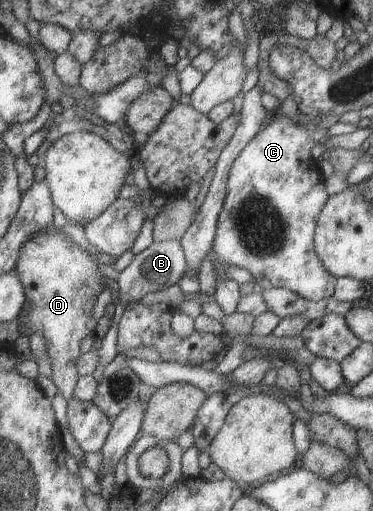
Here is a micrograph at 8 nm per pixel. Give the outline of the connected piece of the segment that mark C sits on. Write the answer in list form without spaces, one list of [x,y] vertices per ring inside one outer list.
[[[274,110],[269,115],[266,123],[264,123],[260,128],[260,131],[258,131],[258,133],[256,133],[248,143],[246,143],[244,149],[238,153],[238,157],[232,160],[232,165],[228,171],[226,179],[226,195],[224,196],[220,213],[218,213],[216,219],[215,236],[212,242],[212,247],[210,247],[211,253],[207,255],[207,259],[210,261],[210,264],[214,269],[216,282],[230,279],[226,274],[226,268],[224,267],[225,263],[246,269],[251,273],[255,283],[258,284],[260,289],[270,289],[270,287],[284,288],[288,289],[288,291],[292,291],[292,293],[296,293],[298,297],[308,301],[318,301],[333,295],[337,277],[332,277],[332,275],[322,267],[322,262],[318,259],[318,255],[316,255],[313,247],[313,233],[316,220],[318,215],[320,215],[320,211],[322,211],[322,207],[324,207],[328,196],[324,189],[323,175],[317,166],[318,162],[314,161],[314,159],[310,157],[310,149],[312,149],[316,143],[324,143],[324,141],[326,142],[329,139],[329,137],[326,137],[324,133],[326,133],[326,129],[322,129],[322,127],[310,129],[310,127],[298,125],[298,123],[294,123],[292,119],[288,119],[288,117],[280,115],[278,110]]]

